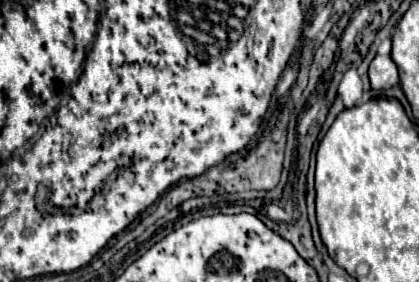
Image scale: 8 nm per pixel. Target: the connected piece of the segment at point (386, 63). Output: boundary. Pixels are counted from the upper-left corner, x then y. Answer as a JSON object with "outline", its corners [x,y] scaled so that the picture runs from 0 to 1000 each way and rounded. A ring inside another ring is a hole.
{"outline":[[[900,195],[881,230],[881,287],[890,316],[933,316],[952,294],[947,230],[928,195]]]}

